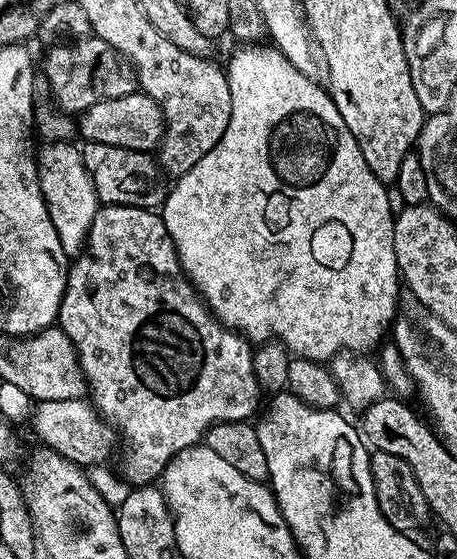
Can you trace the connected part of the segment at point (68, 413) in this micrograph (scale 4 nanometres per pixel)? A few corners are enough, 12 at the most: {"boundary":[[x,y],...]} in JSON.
{"boundary":[[85,399],[39,401],[31,424],[48,450],[102,466],[116,430]]}

